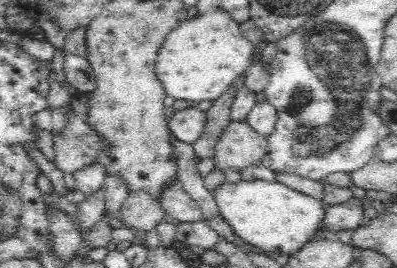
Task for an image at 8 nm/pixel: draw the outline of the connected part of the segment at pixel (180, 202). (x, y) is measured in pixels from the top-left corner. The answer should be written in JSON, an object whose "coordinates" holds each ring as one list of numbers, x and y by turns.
{"coordinates":[[174,179,164,191,160,202,164,211,181,222,202,221,201,207,197,201,181,186,179,179]]}

